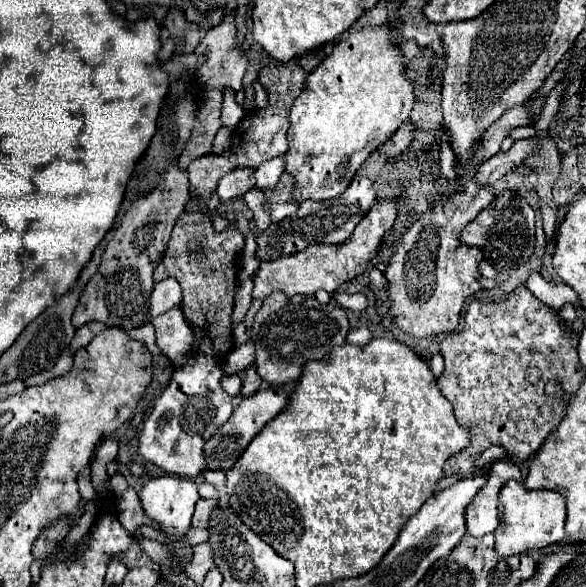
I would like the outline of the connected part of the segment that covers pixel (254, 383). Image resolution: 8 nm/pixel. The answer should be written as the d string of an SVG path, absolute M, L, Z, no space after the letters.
M251 365L249 369L247 369L247 373L245 373L247 377L243 379L243 387L241 387L241 393L239 393L239 397L249 397L249 395L253 395L255 391L259 391L259 387L261 387L261 379L259 379L259 375L255 373L255 367Z

